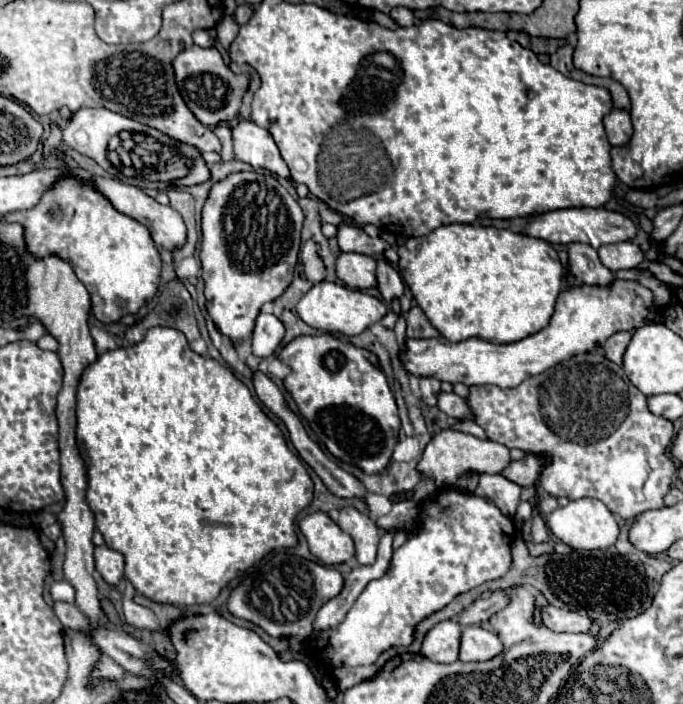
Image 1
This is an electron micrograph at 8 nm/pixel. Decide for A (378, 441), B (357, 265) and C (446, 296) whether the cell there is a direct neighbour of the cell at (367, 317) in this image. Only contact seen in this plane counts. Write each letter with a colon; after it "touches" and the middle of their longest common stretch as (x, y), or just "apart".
A: touches (332, 334)
B: touches (353, 288)
C: apart

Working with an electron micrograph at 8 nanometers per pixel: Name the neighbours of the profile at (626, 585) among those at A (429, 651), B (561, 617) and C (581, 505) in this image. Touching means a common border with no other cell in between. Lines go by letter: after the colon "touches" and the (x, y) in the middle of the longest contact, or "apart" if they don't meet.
A: touches (431, 628)
B: touches (571, 611)
C: touches (592, 549)

